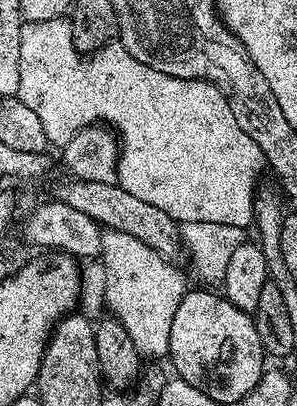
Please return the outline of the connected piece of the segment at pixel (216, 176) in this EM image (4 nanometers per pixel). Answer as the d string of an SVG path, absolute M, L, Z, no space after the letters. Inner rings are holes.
M61 18L40 23L24 22L18 98L37 113L51 145L66 145L81 129L92 125L115 128L120 142L118 186L133 197L164 210L177 223L208 221L241 229L252 226L257 173L264 170L265 160L257 143L237 124L228 99L211 83L161 73L137 61L118 41L84 57L75 47L70 22Z

